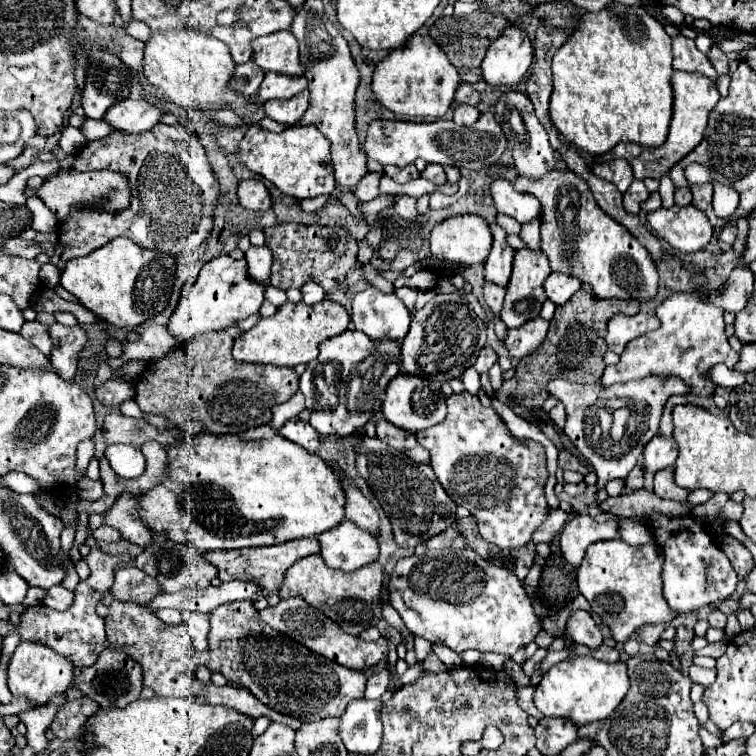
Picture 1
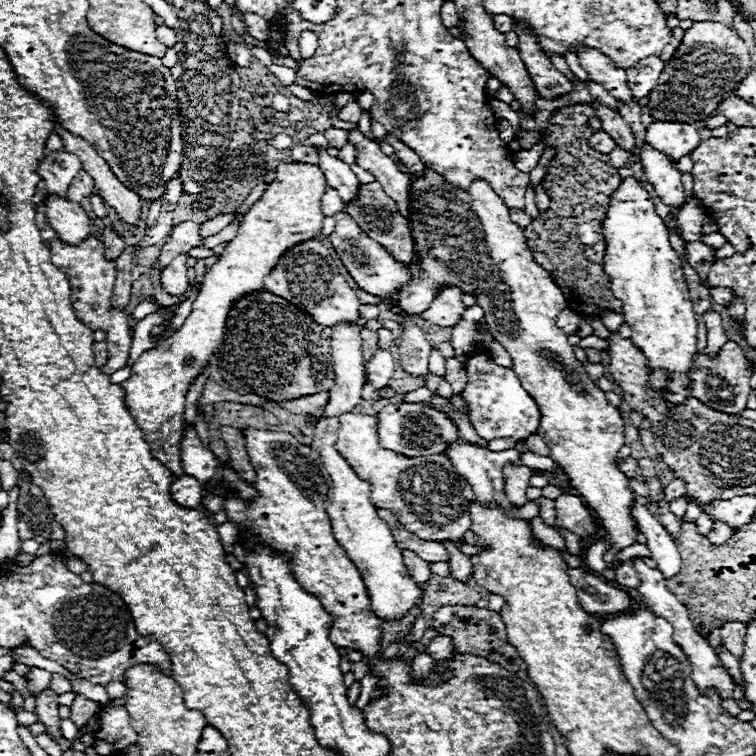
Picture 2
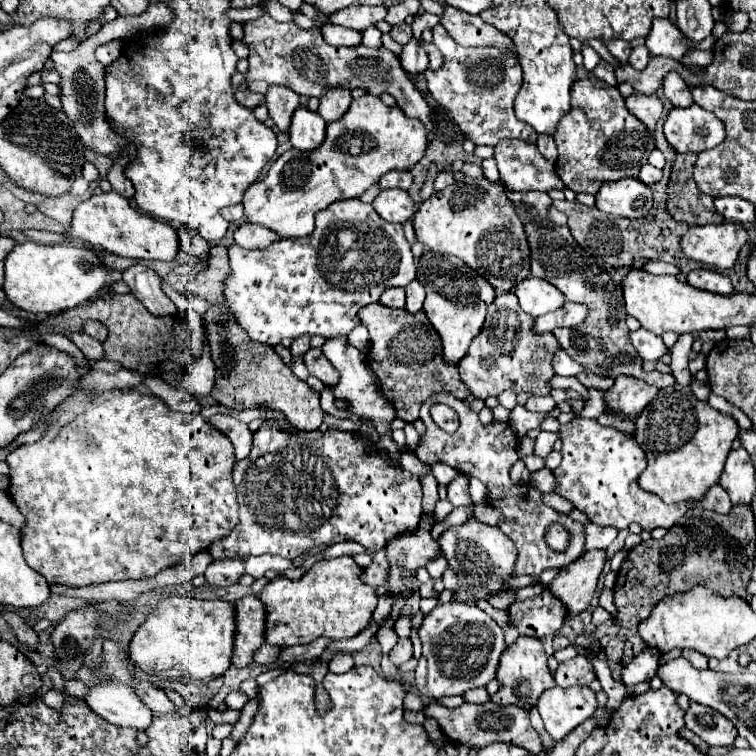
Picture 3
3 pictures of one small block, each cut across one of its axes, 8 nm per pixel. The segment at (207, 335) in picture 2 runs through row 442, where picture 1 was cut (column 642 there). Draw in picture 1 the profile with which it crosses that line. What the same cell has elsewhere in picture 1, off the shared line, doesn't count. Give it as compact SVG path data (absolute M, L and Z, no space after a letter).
M672 72L672 94L674 94L674 102L672 102L672 122L670 122L670 134L664 146L660 148L642 148L638 144L620 144L614 150L610 150L608 154L602 154L596 158L596 162L606 162L606 160L614 160L614 158L624 158L630 162L634 176L638 180L644 178L662 178L664 174L668 174L668 170L680 162L692 148L696 148L702 140L706 122L708 122L708 114L710 110L716 106L716 102L720 100L720 94L716 90L716 84L708 78L702 76L700 72Z

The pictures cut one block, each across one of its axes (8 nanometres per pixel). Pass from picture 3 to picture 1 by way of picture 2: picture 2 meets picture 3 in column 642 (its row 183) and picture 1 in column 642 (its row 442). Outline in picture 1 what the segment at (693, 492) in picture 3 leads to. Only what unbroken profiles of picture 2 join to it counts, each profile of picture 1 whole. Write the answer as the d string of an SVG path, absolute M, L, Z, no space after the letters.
M604 540L596 542L588 548L580 568L578 568L578 590L580 594L590 602L590 608L600 616L600 620L610 628L612 638L616 642L628 640L640 626L644 624L658 624L658 622L670 622L678 614L670 610L662 596L662 550L656 544L646 546L630 546L624 540Z

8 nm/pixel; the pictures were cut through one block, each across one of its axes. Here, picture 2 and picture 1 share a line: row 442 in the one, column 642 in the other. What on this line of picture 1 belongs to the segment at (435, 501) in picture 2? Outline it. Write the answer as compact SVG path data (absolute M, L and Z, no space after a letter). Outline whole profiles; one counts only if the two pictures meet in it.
M678 292L656 308L656 316L662 326L642 338L630 341L620 354L620 362L614 366L606 366L600 386L604 388L616 382L642 380L646 376L680 376L692 394L712 396L718 386L712 380L706 380L710 368L720 362L728 368L734 368L740 358L732 350L732 346L728 344L728 336L724 334L724 312L712 306L706 300L704 292Z

